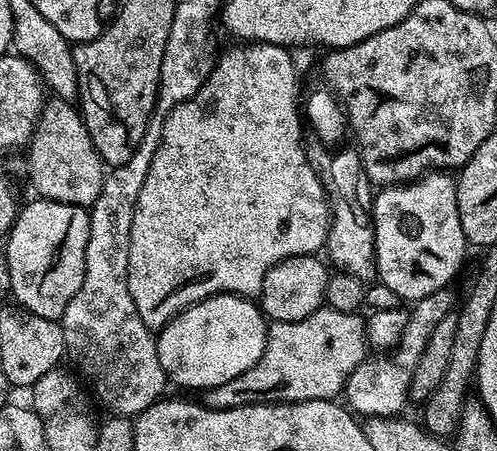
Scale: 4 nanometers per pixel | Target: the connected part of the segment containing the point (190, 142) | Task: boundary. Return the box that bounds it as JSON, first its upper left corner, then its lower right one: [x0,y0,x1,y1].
[126,43,326,331]

